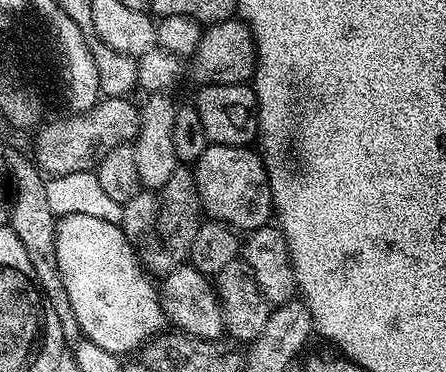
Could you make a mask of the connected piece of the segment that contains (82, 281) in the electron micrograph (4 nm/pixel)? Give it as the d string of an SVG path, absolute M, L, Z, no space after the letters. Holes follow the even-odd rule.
M71 214L62 216L57 222L57 253L59 254L59 270L63 274L63 286L67 290L67 298L71 298L71 310L75 310L76 327L82 328L84 335L103 350L116 354L124 354L137 348L156 336L163 324L163 309L155 299L155 284L152 284L138 253L133 253L134 245L125 237L124 232L109 220L91 218L87 214ZM117 300L121 303L122 312L113 307Z

